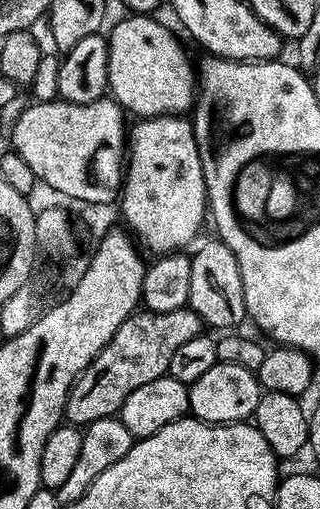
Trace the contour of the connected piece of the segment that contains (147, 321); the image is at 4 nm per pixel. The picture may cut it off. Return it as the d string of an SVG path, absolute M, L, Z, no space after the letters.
M188 308L158 314L135 312L122 324L119 332L111 336L103 352L95 356L93 363L70 388L64 417L78 428L84 428L100 418L114 417L120 411L123 400L127 400L135 388L166 377L171 356L175 356L175 351L182 344L187 344L187 340L195 340L195 336L202 332L201 317Z

